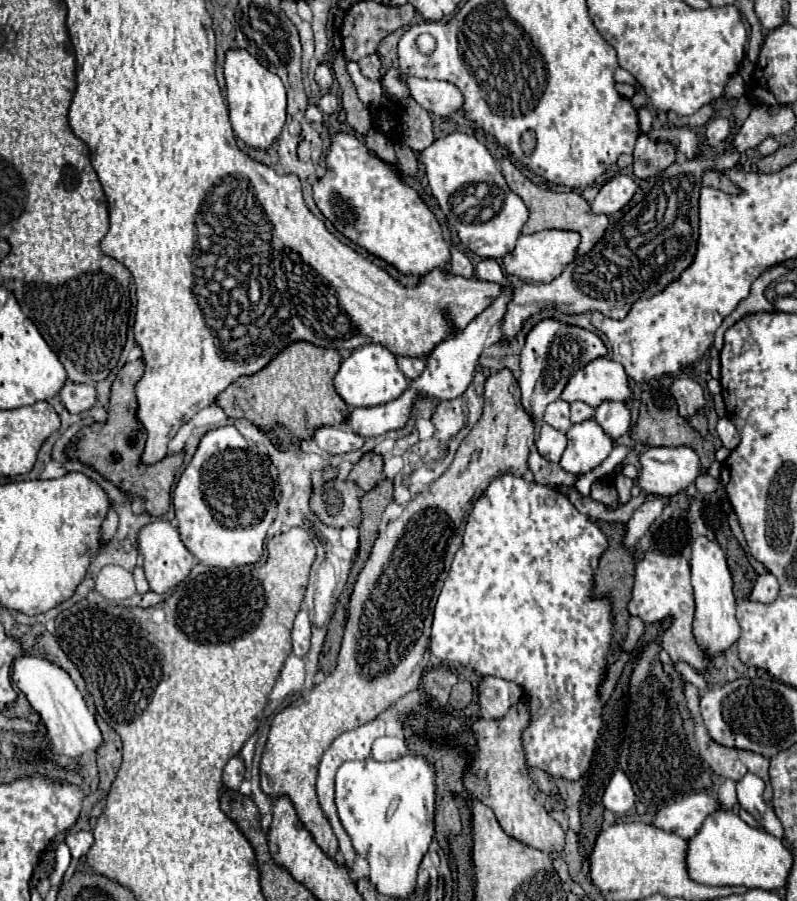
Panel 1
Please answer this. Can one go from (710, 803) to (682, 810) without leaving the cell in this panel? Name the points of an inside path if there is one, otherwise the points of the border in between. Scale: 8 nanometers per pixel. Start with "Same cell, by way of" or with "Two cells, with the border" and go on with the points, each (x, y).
Same cell, by way of (696, 801)

